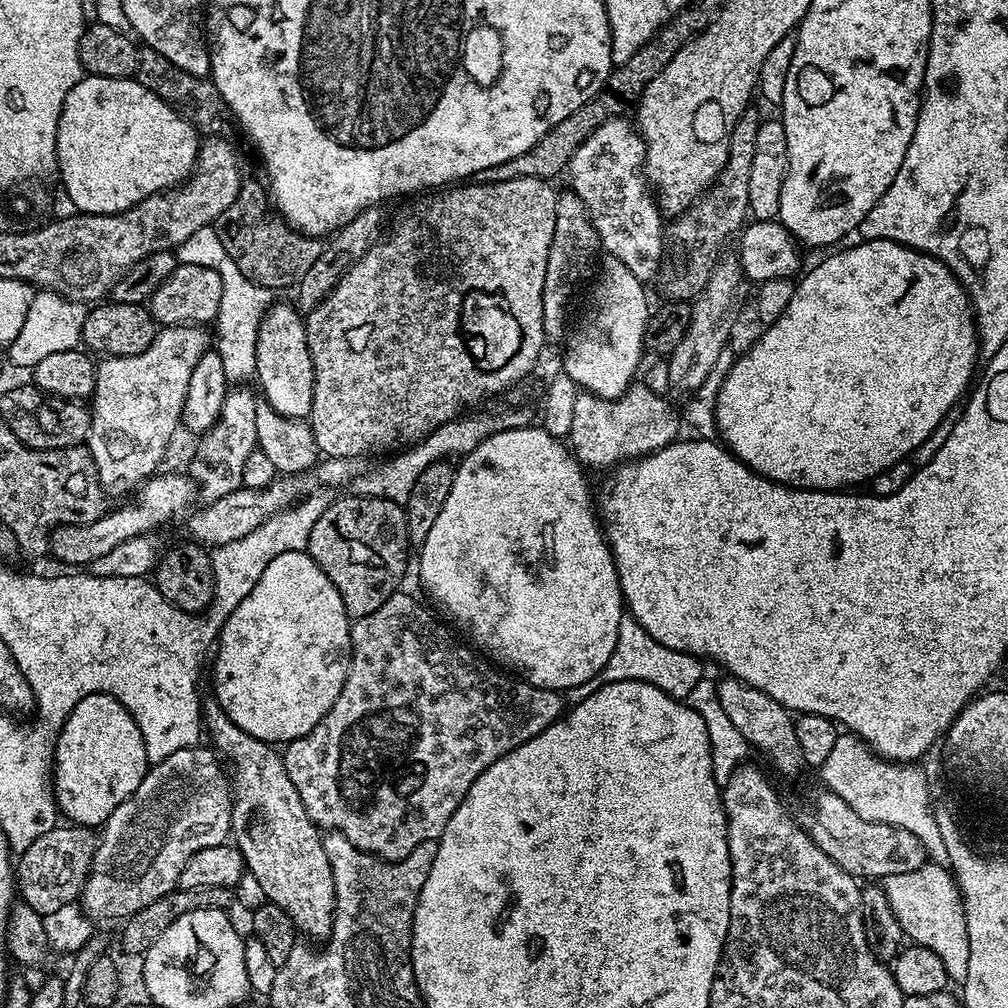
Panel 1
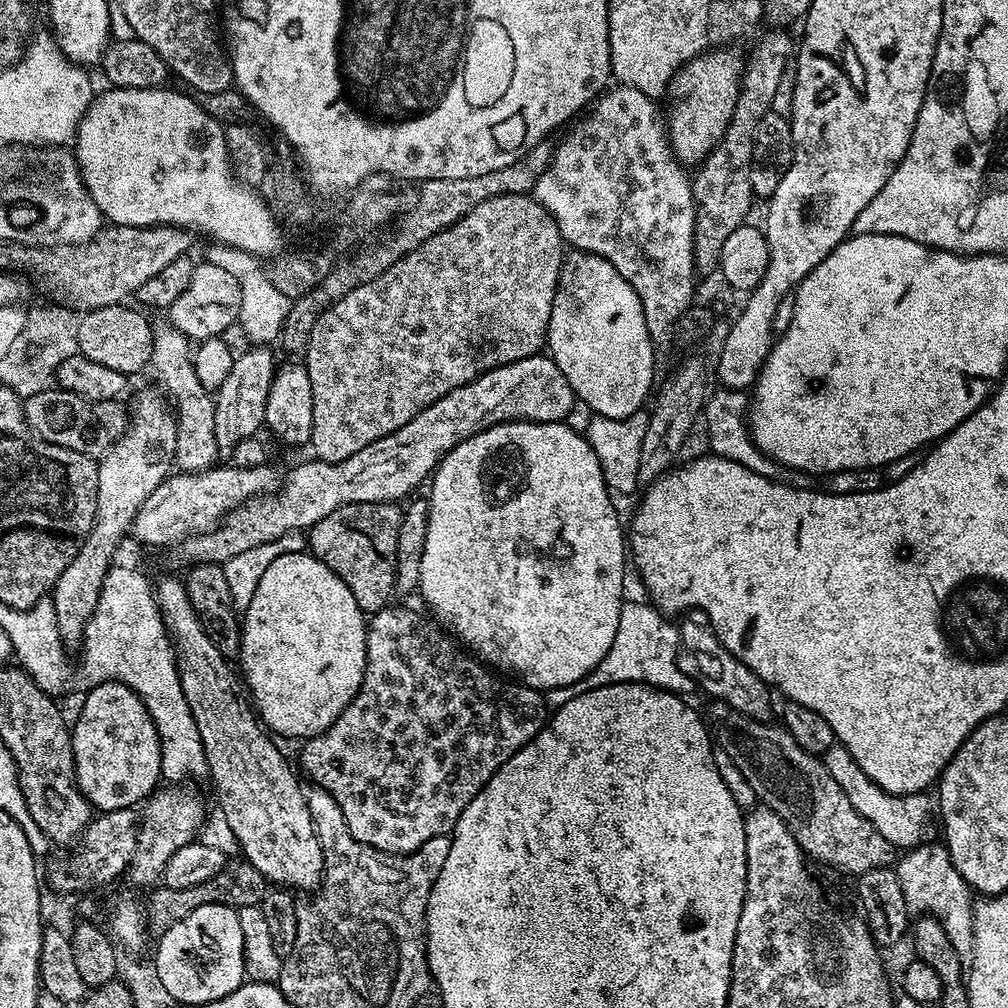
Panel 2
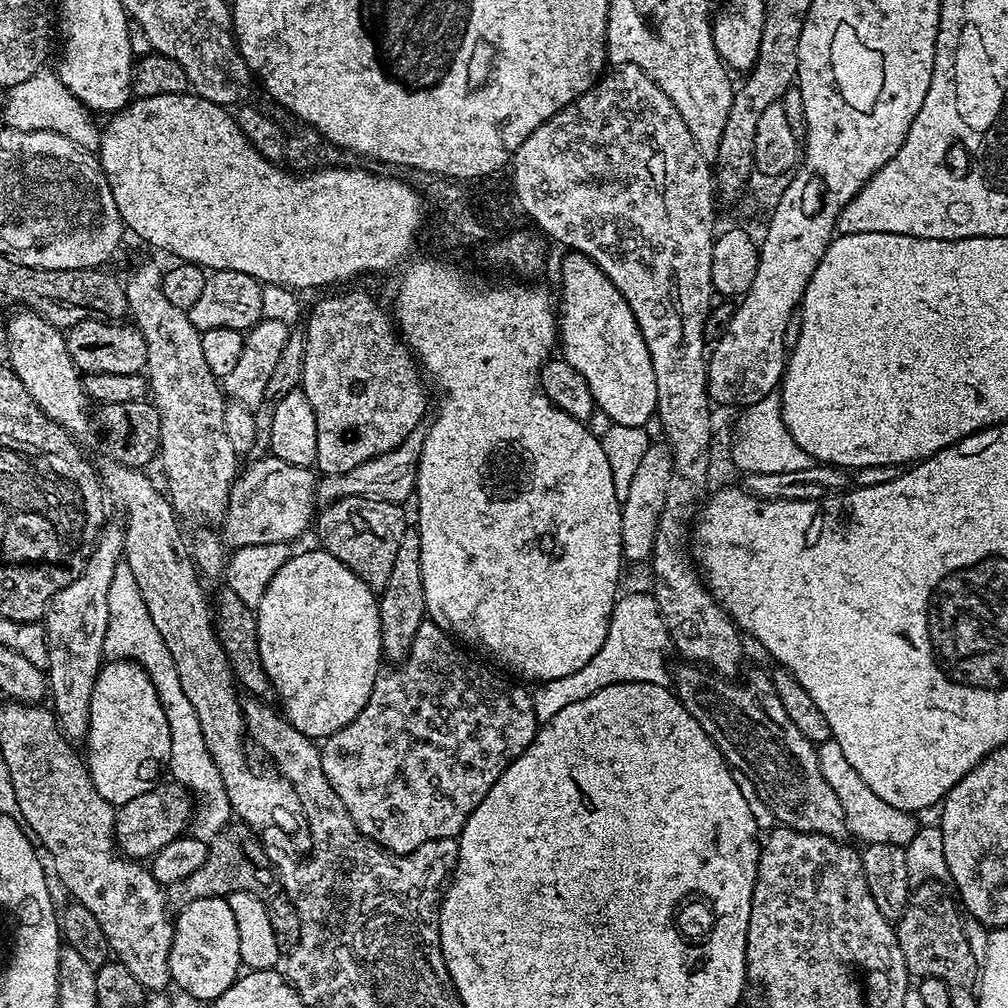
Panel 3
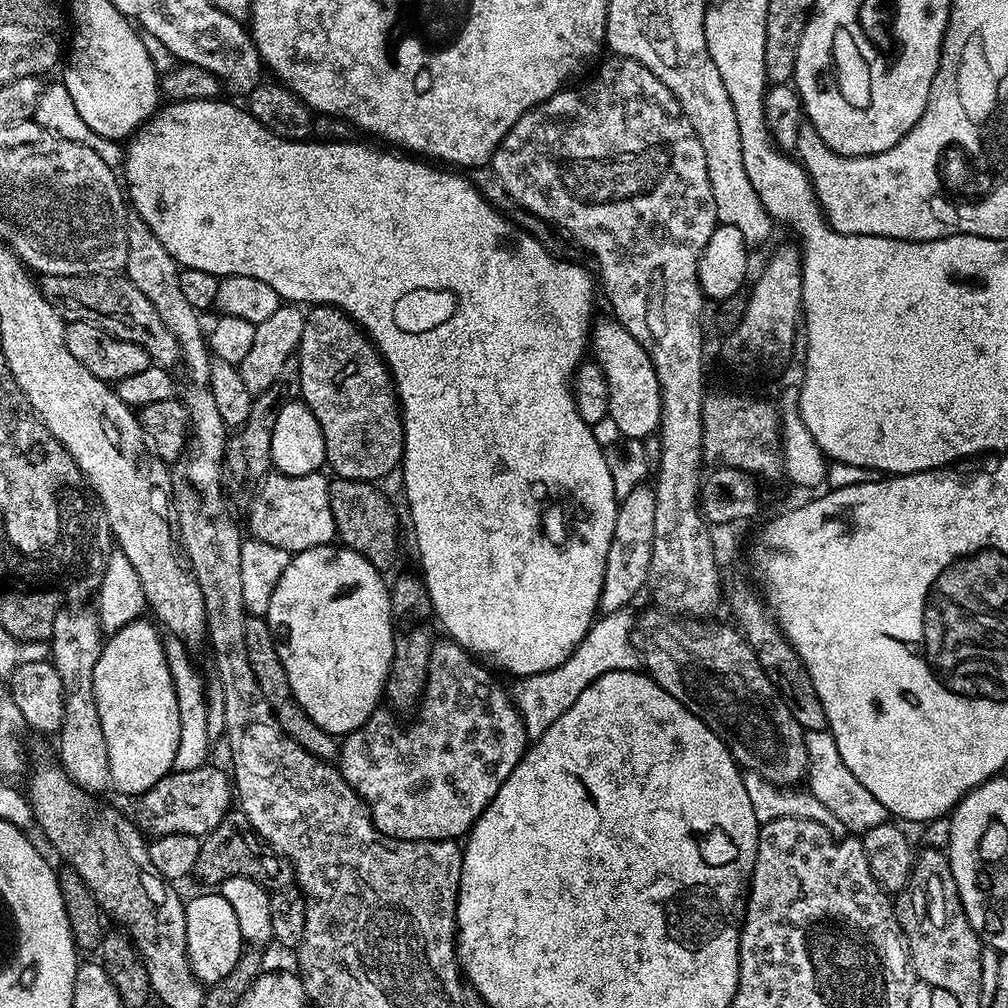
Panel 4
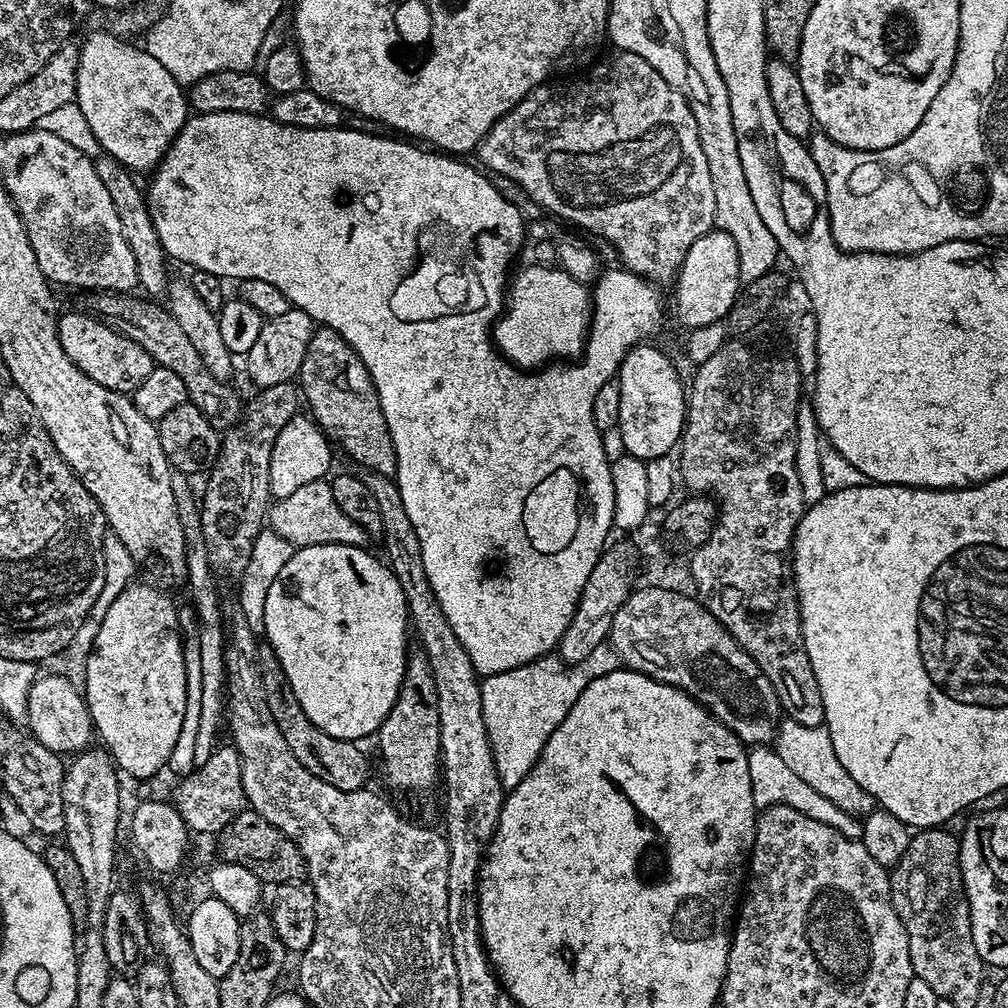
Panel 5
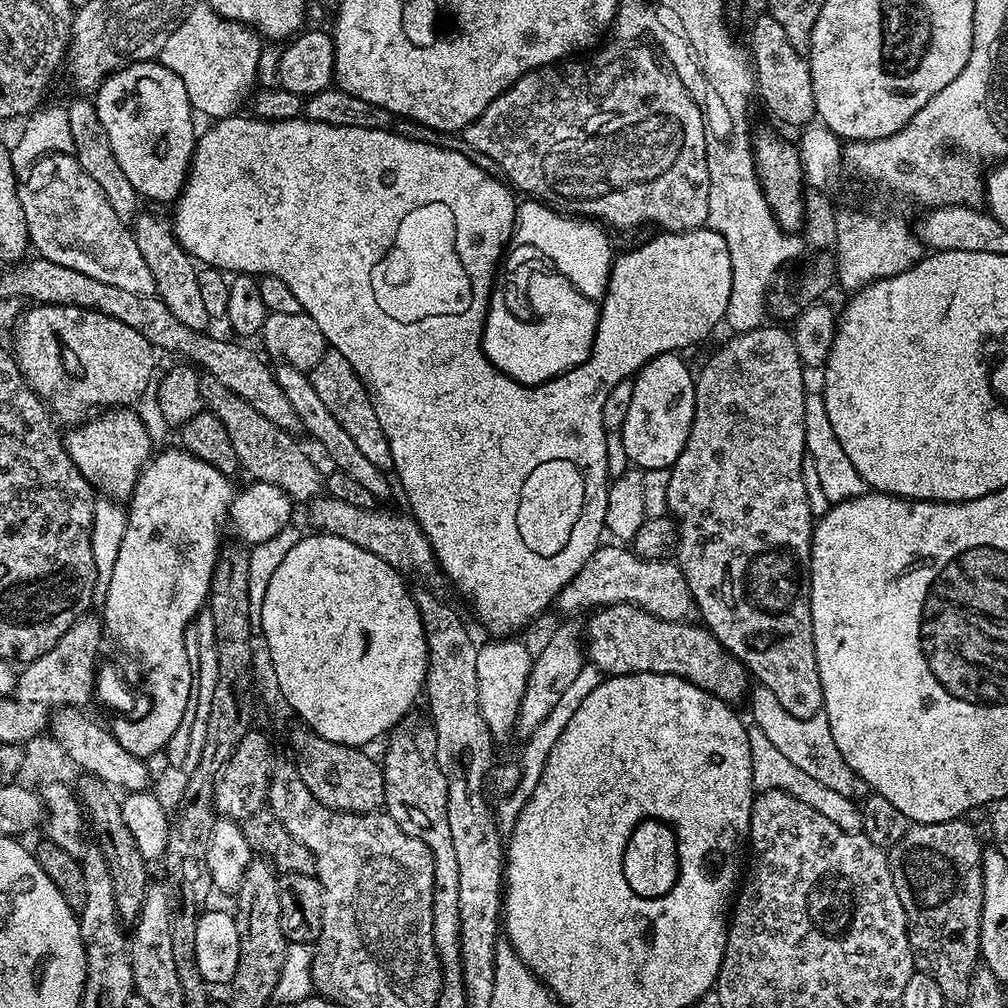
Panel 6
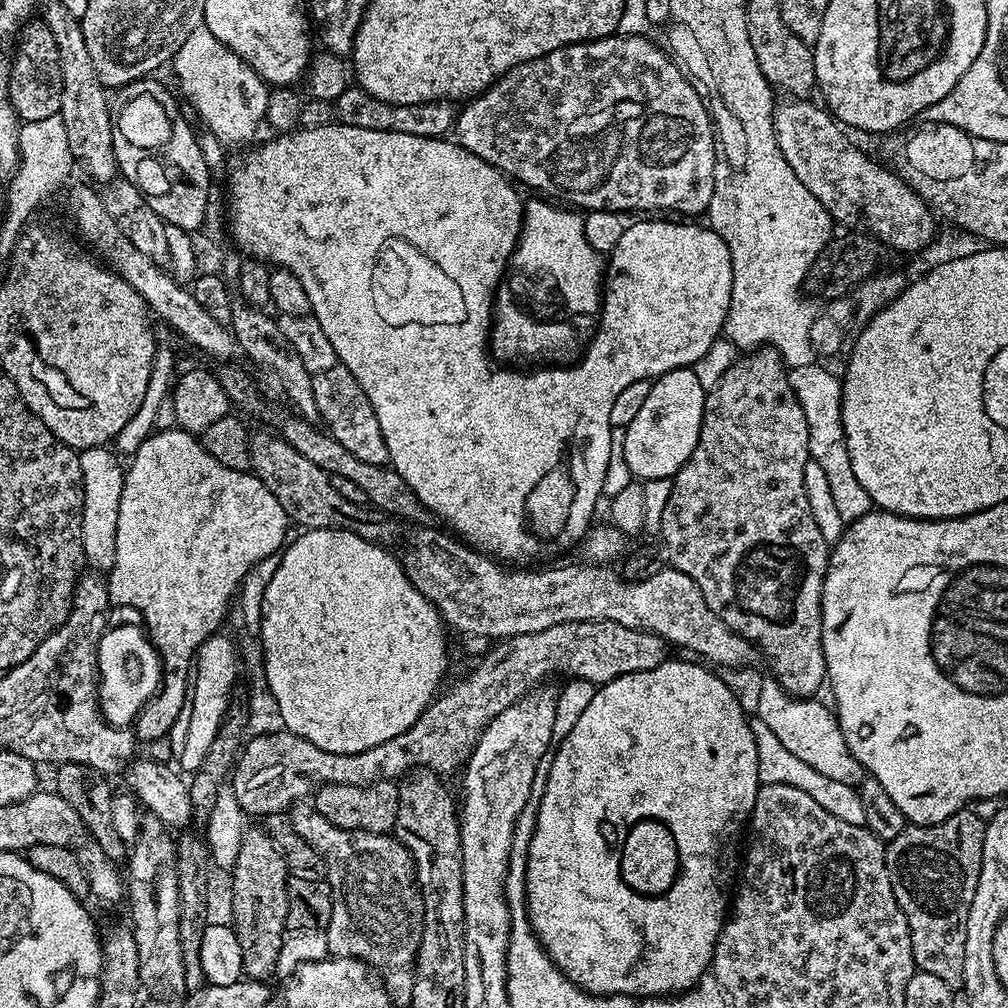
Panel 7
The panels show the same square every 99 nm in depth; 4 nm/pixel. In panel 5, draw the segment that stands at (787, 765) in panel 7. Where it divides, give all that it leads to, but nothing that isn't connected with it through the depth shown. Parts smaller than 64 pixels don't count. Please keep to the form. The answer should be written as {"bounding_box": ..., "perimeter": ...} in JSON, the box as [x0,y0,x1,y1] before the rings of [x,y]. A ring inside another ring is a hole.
{"bounding_box":[749,746,864,840],"perimeter":[[[756,746],[749,751],[750,786],[754,794],[757,809],[763,810],[770,806],[790,806],[790,810],[798,810],[798,814],[806,814],[806,818],[814,818],[817,822],[826,822],[826,826],[838,830],[845,838],[862,840],[864,825],[861,817],[846,814],[846,810],[834,806],[818,790],[810,790],[806,782],[796,778],[794,770],[780,762],[780,756],[772,746]]]}

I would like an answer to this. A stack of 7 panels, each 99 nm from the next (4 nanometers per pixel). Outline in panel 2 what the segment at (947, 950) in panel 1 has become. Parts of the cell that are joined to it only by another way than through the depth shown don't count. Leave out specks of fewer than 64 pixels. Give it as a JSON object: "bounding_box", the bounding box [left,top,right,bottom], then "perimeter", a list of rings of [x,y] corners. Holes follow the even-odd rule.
{"bounding_box":[896,842,974,962],"perimeter":[[[940,842],[922,844],[910,851],[900,862],[898,860],[896,869],[903,896],[922,896],[922,900],[928,902],[926,914],[940,921],[958,958],[965,962],[971,961],[974,950],[974,893],[953,866],[947,847]]]}

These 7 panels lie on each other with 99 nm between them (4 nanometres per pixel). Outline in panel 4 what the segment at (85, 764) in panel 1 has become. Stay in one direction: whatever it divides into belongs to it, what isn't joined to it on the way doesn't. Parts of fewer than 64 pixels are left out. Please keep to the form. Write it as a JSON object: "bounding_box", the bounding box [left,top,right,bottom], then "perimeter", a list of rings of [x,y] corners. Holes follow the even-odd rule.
{"bounding_box":[94,619,178,798],"perimeter":[[[151,619],[131,620],[126,626],[122,626],[122,630],[111,633],[103,641],[98,662],[94,662],[94,702],[98,706],[98,718],[102,722],[102,735],[106,738],[111,787],[133,798],[150,790],[150,786],[173,771],[174,754],[178,754],[178,698],[174,694],[174,678],[170,674],[164,653],[166,644],[165,641],[160,641],[160,636],[162,637],[161,629]]]}

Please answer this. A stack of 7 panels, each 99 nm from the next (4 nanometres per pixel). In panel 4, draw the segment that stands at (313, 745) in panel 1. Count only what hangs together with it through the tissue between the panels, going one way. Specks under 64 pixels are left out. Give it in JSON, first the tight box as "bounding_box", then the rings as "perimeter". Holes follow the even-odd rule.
{"bounding_box":[338,639,530,840],"perimeter":[[[437,639],[432,645],[428,681],[415,713],[416,721],[409,728],[403,728],[391,711],[377,710],[362,727],[347,733],[338,748],[340,776],[363,798],[372,825],[395,840],[456,840],[463,837],[483,814],[494,794],[498,794],[502,782],[510,778],[510,770],[518,766],[530,744],[509,689],[507,692],[491,676],[493,673],[459,644],[443,639]]]}

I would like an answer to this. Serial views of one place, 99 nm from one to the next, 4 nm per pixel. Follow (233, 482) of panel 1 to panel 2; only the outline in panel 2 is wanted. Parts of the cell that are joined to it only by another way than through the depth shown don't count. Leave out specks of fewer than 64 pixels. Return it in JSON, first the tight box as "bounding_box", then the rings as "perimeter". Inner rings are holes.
{"bounding_box":[214,346,278,450],"perimeter":[[[252,346],[235,357],[230,374],[226,374],[226,382],[215,389],[214,399],[214,438],[220,450],[231,450],[239,440],[255,436],[265,427],[264,407],[270,394],[272,378],[276,374],[278,360],[272,357],[272,348],[268,346]]]}

